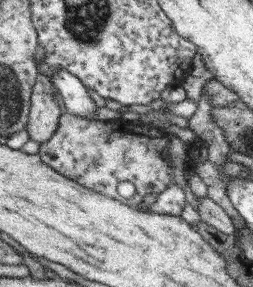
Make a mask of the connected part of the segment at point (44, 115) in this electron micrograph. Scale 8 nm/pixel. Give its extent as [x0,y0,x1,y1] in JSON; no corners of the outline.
[26,45,63,145]

